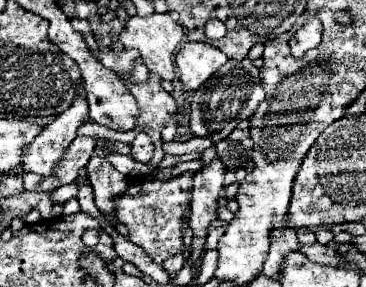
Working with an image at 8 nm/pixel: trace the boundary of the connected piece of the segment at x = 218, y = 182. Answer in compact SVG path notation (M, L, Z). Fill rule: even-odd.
M214 160L210 168L202 168L196 172L194 188L192 188L192 212L190 212L190 226L194 230L192 240L192 258L196 260L196 266L200 266L200 254L206 238L208 224L216 218L216 198L220 194L220 188L224 186L224 166L220 160Z

